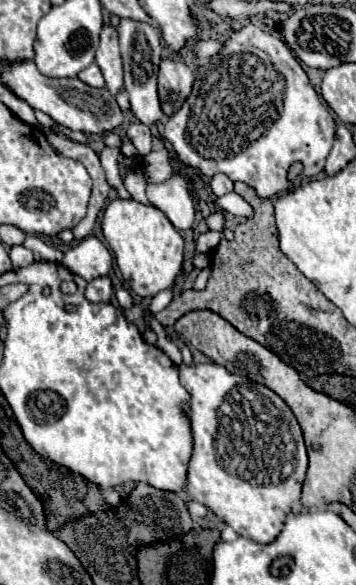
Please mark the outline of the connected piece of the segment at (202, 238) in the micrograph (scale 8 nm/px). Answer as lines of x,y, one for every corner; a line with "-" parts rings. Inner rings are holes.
207,231
207,233
199,235
195,241
195,253
209,253
211,249
217,247
221,237
223,237
223,233
215,233
215,231

